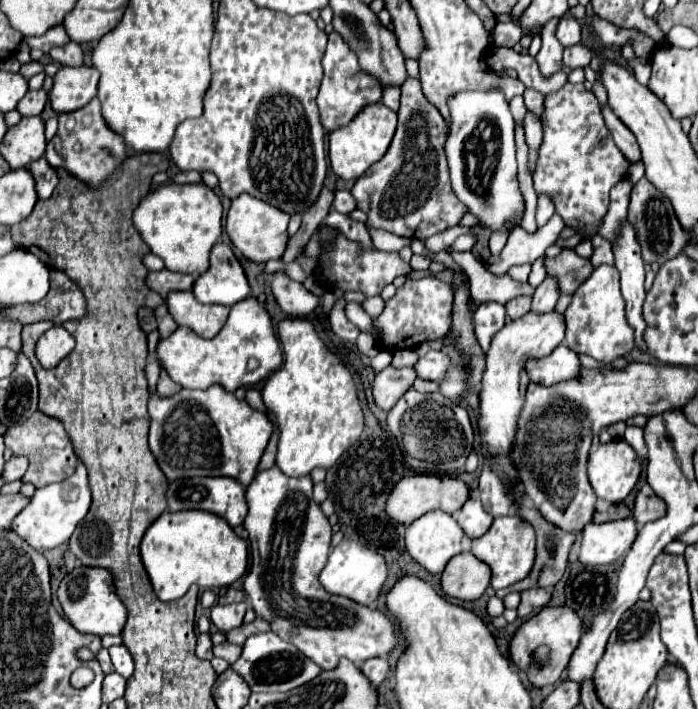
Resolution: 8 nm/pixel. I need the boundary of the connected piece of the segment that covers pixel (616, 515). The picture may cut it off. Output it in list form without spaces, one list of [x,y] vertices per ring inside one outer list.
[[[613,504],[607,512],[603,514],[595,514],[595,522],[607,522],[607,520],[621,520],[621,518],[627,518],[631,516],[631,510],[625,506],[625,504]]]

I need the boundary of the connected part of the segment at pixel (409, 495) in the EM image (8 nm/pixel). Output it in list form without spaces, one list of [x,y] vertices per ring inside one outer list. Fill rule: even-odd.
[[[419,472],[419,474],[399,478],[399,482],[393,486],[393,490],[387,498],[385,512],[389,518],[409,526],[419,516],[423,516],[427,510],[443,510],[447,514],[453,514],[455,510],[459,510],[459,506],[463,506],[463,502],[467,502],[467,498],[469,498],[469,488],[463,480],[451,478],[451,476],[435,476],[435,474]]]

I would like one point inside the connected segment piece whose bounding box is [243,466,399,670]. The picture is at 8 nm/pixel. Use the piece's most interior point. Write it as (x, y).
(290, 536)

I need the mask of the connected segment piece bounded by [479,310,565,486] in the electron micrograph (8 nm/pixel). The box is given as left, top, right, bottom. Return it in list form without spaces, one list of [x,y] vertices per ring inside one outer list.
[[[529,312],[523,318],[507,322],[493,338],[487,350],[487,368],[483,372],[483,390],[479,394],[479,434],[485,444],[487,456],[495,460],[495,472],[509,480],[509,486],[517,486],[515,466],[511,464],[511,438],[515,438],[519,410],[525,402],[525,390],[529,384],[523,362],[527,358],[543,358],[551,354],[565,338],[565,318],[561,312]]]

